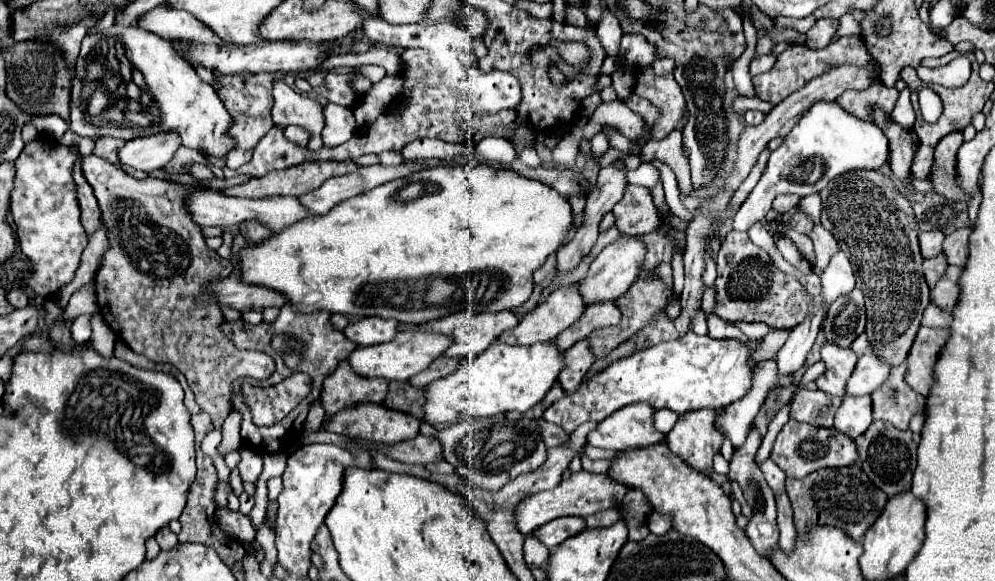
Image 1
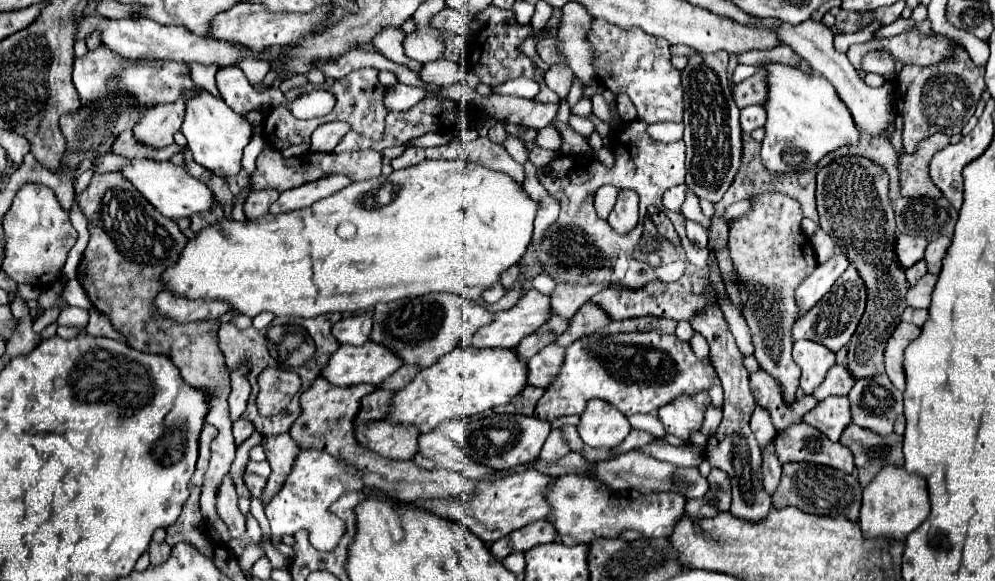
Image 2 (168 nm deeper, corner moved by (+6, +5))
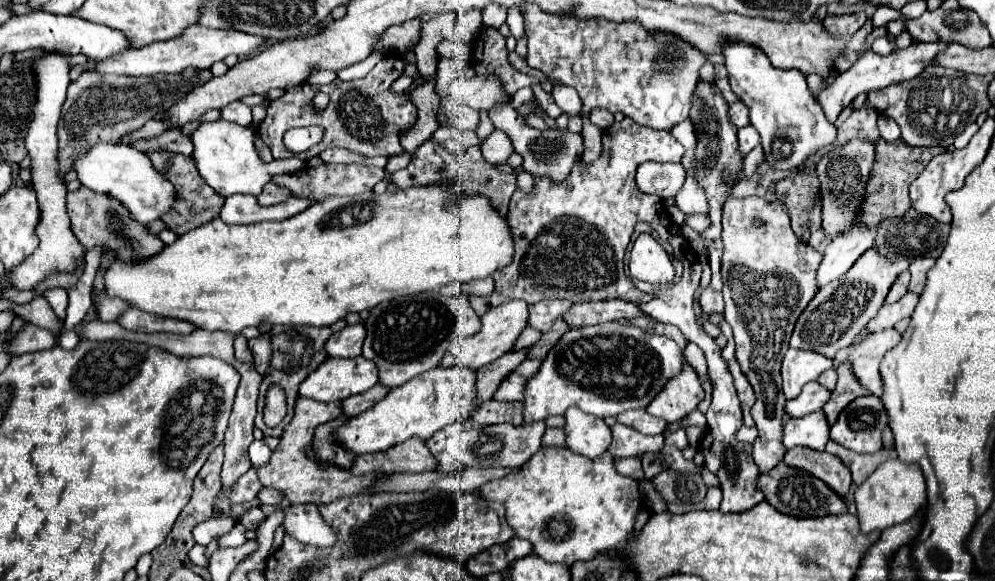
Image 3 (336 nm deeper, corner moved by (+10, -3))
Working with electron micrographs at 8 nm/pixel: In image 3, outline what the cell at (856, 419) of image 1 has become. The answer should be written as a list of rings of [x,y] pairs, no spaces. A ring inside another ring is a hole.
[[[821,410],[801,416],[801,418],[789,418],[783,426],[785,450],[791,450],[795,446],[803,446],[811,450],[825,450],[827,440],[829,440],[829,424]]]

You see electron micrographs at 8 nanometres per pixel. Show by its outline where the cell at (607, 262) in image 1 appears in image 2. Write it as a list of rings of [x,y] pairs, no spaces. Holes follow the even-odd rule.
[[[557,284],[555,290],[551,292],[553,308],[557,314],[571,318],[585,302],[589,302],[595,294],[603,292],[605,284]]]

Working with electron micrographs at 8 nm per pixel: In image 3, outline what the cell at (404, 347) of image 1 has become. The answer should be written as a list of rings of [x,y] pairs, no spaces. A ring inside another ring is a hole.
[[[357,356],[357,360],[327,358],[299,384],[299,396],[317,402],[341,402],[369,390],[377,380],[375,364],[363,356]]]

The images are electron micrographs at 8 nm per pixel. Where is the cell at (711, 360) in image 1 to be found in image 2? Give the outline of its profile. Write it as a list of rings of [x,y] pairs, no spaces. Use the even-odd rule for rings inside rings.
[[[595,332],[567,348],[561,374],[539,398],[535,416],[553,422],[561,416],[583,414],[587,402],[593,398],[613,402],[613,406],[617,406],[627,416],[645,412],[655,414],[661,406],[673,402],[677,396],[695,396],[709,390],[715,380],[717,370],[711,356],[697,358],[689,342],[679,340],[675,334],[631,332],[603,338]]]

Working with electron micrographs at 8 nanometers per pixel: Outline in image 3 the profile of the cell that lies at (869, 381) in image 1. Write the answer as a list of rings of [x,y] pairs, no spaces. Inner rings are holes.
[[[809,382],[809,384],[803,386],[803,390],[801,390],[801,394],[797,398],[793,398],[793,400],[789,400],[785,404],[785,412],[789,416],[793,416],[793,418],[801,418],[801,416],[805,416],[809,412],[821,410],[825,400],[829,400],[829,396],[831,396],[831,392],[825,390],[821,384]]]

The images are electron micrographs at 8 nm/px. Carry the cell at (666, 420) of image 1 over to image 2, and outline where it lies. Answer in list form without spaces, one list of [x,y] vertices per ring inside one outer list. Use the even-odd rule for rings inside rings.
[[[635,414],[627,416],[627,418],[629,418],[629,422],[631,422],[633,428],[645,430],[645,432],[653,434],[655,438],[665,436],[665,430],[663,430],[663,426],[659,422],[659,416],[655,416],[655,414]]]

